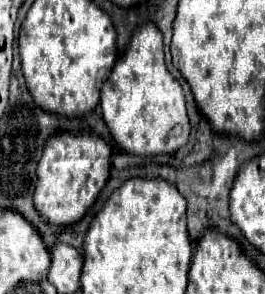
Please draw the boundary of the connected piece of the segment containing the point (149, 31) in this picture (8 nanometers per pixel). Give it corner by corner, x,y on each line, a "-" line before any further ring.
142,25
134,33
126,53
120,61
116,61
110,81
104,83
100,107
114,141
130,155
154,157
176,153
188,143
190,123
186,115
184,91
166,69
162,33
156,25

